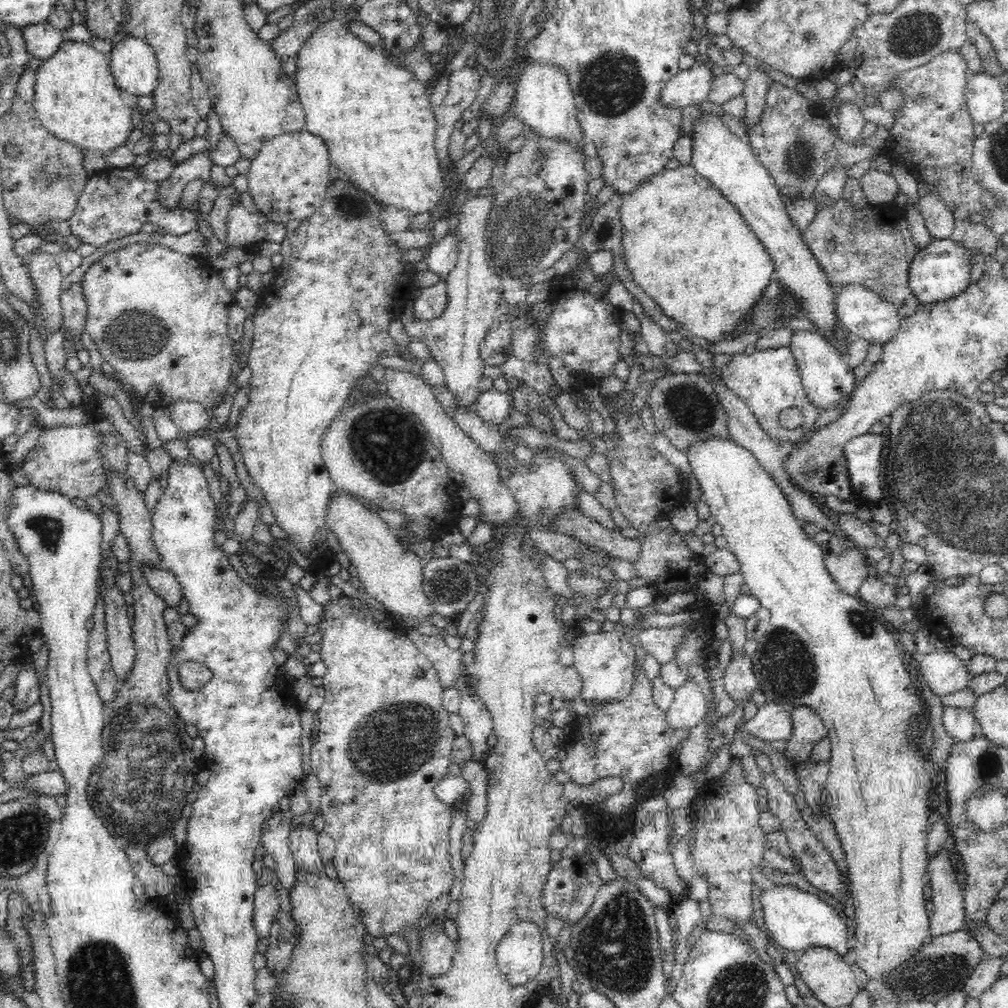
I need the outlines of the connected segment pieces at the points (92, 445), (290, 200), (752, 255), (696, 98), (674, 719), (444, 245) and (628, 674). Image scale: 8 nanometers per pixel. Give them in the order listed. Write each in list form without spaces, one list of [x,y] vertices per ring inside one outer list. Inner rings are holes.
[[[88,423],[86,425],[42,428],[42,434],[40,434],[36,446],[23,458],[20,467],[30,480],[30,485],[46,491],[59,492],[71,499],[80,498],[80,500],[85,500],[89,496],[96,496],[100,490],[104,490],[109,494],[107,472],[110,469],[116,471],[116,473],[120,471],[120,475],[128,475],[126,473],[127,452],[127,441],[115,429],[114,432],[102,435],[100,431],[90,427]]]
[[[308,129],[281,134],[266,141],[248,170],[248,191],[260,214],[273,222],[304,220],[323,202],[330,182],[329,148]]]
[[[691,164],[680,165],[673,169],[664,169],[656,176],[646,179],[641,187],[625,195],[624,202],[620,206],[619,219],[622,225],[623,236],[621,237],[621,242],[624,250],[623,255],[626,258],[630,277],[662,309],[665,318],[670,317],[670,319],[674,319],[681,324],[684,331],[689,332],[690,336],[704,338],[709,343],[726,340],[727,338],[733,339],[744,331],[744,324],[749,321],[749,316],[752,314],[754,308],[756,308],[757,301],[764,295],[772,278],[775,278],[775,267],[773,261],[770,259],[769,252],[764,249],[760,240],[752,233],[743,216],[738,212],[738,209],[717,188],[714,188],[713,184],[710,184],[706,178],[700,176]]]
[[[694,63],[690,68],[675,74],[662,88],[661,100],[664,104],[678,109],[700,104],[708,100],[714,73],[708,63]]]
[[[688,679],[675,690],[673,702],[668,713],[669,725],[674,729],[692,729],[702,724],[705,714],[709,710],[710,701],[700,689],[698,683]]]
[[[458,228],[453,233],[447,233],[448,235],[430,248],[425,258],[428,270],[437,274],[441,281],[447,279],[447,274],[455,268],[458,262],[459,251],[456,250],[457,232]]]
[[[618,622],[611,632],[593,634],[582,633],[573,644],[573,666],[582,677],[582,688],[577,698],[590,700],[598,704],[600,701],[622,700],[633,688],[633,661],[635,659],[634,643],[623,630],[624,624]]]

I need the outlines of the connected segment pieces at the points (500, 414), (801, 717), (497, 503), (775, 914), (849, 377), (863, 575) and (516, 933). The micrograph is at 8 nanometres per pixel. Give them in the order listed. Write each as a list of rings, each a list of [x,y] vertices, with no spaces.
[[[487,384],[477,398],[475,413],[482,418],[484,423],[491,424],[491,426],[500,426],[512,410],[512,393],[510,391],[500,392]]]
[[[792,707],[791,718],[793,731],[783,753],[790,762],[800,763],[809,759],[813,747],[828,735],[828,730],[812,707]]]
[[[386,368],[386,384],[388,385],[387,394],[397,401],[398,405],[402,405],[404,409],[422,421],[449,470],[462,474],[461,487],[468,488],[470,496],[480,505],[479,520],[496,529],[506,528],[516,523],[520,517],[518,501],[514,500],[514,495],[510,492],[508,485],[500,479],[500,472],[493,455],[482,450],[454,419],[444,413],[444,406],[436,400],[432,388],[414,374],[392,368]]]
[[[774,886],[772,890],[760,892],[760,902],[762,902],[762,912],[764,912],[765,928],[770,930],[772,941],[782,948],[798,955],[803,949],[821,945],[833,949],[842,957],[846,954],[848,950],[846,918],[840,918],[834,912],[834,908],[820,897],[798,890],[794,886]]]
[[[795,329],[791,333],[788,345],[801,375],[802,385],[809,393],[809,399],[814,405],[834,405],[836,401],[846,398],[857,387],[855,376],[846,361],[838,354],[838,351],[823,337],[811,329]]]
[[[846,547],[843,552],[836,554],[830,552],[825,556],[825,565],[830,575],[837,581],[842,591],[858,596],[862,583],[874,574],[874,569],[866,561],[866,551]]]
[[[522,920],[504,934],[495,950],[497,967],[510,985],[523,985],[539,972],[543,962],[543,942],[537,924]]]

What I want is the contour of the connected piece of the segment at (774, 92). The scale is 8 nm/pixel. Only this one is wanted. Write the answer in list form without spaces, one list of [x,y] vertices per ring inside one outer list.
[[[775,78],[770,82],[765,96],[762,118],[748,133],[747,140],[751,144],[751,151],[756,155],[758,162],[766,168],[774,179],[778,190],[790,199],[812,197],[818,180],[828,169],[838,164],[838,151],[834,147],[837,131],[830,130],[830,126],[825,125],[826,118],[828,118],[826,111],[824,115],[816,116],[813,104],[796,88],[786,87],[786,84],[776,82]]]

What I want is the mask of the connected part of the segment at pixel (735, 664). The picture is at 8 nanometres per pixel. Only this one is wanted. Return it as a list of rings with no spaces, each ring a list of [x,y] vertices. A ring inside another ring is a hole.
[[[744,649],[733,650],[730,663],[724,670],[723,687],[735,700],[749,700],[751,692],[759,684],[752,670],[752,659],[746,655]]]

